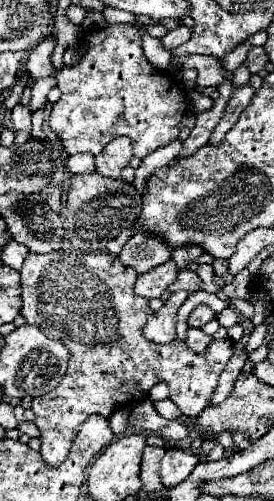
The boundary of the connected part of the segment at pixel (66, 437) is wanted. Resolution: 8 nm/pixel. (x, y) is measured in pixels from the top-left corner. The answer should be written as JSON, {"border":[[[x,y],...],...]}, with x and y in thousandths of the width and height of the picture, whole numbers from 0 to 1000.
{"border":[[[106,503],[91,511],[77,535],[77,575],[84,575],[84,615],[77,631],[106,647],[150,651],[172,671],[230,679],[259,703],[252,735],[215,770],[142,794],[120,794],[120,822],[128,822],[128,850],[142,854],[142,874],[157,882],[150,910],[172,926],[208,930],[223,926],[252,894],[303,846],[303,838],[332,826],[398,830],[427,814],[478,814],[544,790],[544,778],[573,762],[609,762],[624,798],[661,814],[675,830],[726,830],[770,798],[770,786],[792,774],[799,747],[814,731],[850,711],[850,683],[836,679],[777,679],[748,703],[712,707],[697,703],[675,683],[631,679],[624,687],[566,687],[522,671],[522,651],[551,631],[551,615],[529,595],[493,591],[485,567],[500,559],[500,543],[464,535],[427,511],[405,507],[266,507],[266,503],[179,503],[179,507],[128,507]]]}

